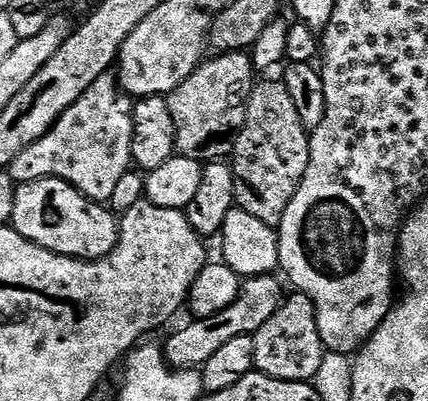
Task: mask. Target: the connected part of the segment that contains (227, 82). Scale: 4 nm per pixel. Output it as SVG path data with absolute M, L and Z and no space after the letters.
M246 51L224 52L210 58L173 89L167 101L169 110L173 110L176 153L200 162L223 162L230 157L245 126L247 103L257 83L257 72Z

